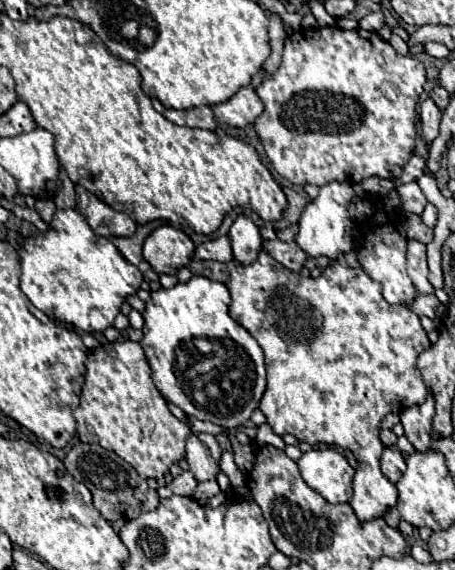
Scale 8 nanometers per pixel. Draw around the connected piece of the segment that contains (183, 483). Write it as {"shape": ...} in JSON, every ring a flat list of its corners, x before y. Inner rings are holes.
{"shape":[[183,471,179,477,175,477,171,483,157,489,159,497,171,497,171,495,187,495,191,497,197,487,197,481,191,471]]}

